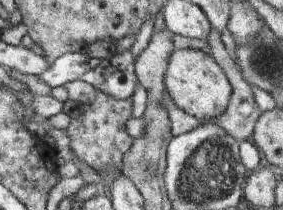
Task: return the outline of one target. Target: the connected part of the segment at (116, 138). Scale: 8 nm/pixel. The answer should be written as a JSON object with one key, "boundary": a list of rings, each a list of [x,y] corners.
{"boundary":[[[101,91],[97,92],[95,100],[86,107],[85,114],[78,119],[71,119],[66,128],[67,136],[71,139],[67,149],[109,179],[111,171],[121,172],[123,157],[132,145],[133,139],[125,131],[125,122],[131,118],[132,100],[131,97],[116,99]]]}

